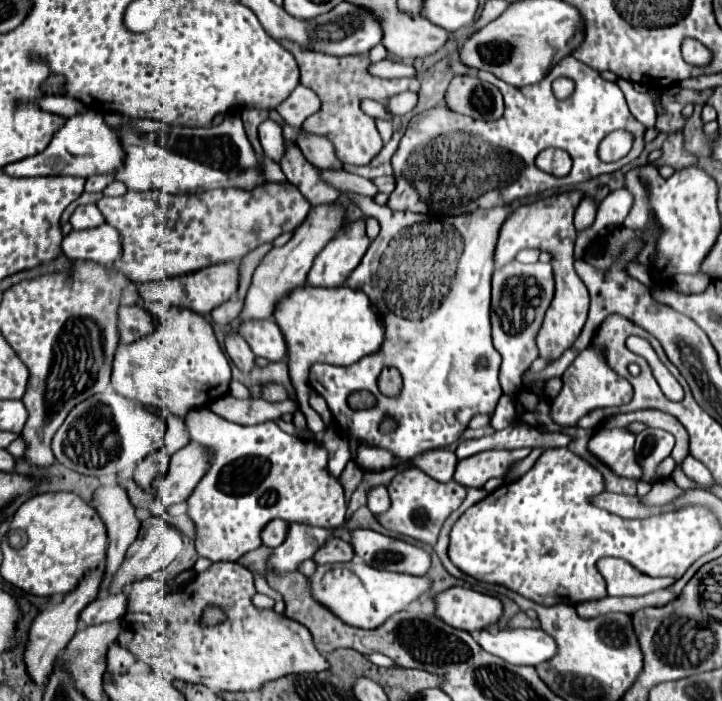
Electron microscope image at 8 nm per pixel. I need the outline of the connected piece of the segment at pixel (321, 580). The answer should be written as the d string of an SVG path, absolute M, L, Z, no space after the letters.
M358 560L344 562L344 564L332 564L332 566L318 566L308 580L312 586L312 598L316 598L316 602L334 610L334 614L344 624L350 624L356 628L380 626L388 616L408 608L408 604L418 600L422 592L430 590L428 578L376 570Z

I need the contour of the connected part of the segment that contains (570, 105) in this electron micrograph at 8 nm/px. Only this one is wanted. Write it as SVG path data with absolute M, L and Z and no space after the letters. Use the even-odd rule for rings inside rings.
M576 58L558 62L538 84L532 86L516 88L482 70L478 72L478 78L494 84L504 94L504 116L494 122L470 120L468 116L456 114L446 106L436 106L416 114L410 120L396 154L392 156L396 188L388 200L390 208L420 214L440 212L440 216L452 216L476 210L480 206L492 208L510 204L524 196L540 194L548 188L578 184L594 176L620 170L644 150L646 126L632 118L618 84L600 78L596 70L584 66ZM560 76L576 82L576 92L568 100L558 100L552 94L550 84ZM618 128L634 134L634 146L618 162L606 164L598 158L598 144L606 134ZM550 146L562 148L572 156L574 166L568 176L558 178L536 168L536 156Z

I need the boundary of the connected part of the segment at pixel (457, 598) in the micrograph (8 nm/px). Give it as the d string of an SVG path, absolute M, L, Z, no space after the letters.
M448 588L434 596L436 616L454 628L474 632L498 622L502 604L498 598L470 588Z

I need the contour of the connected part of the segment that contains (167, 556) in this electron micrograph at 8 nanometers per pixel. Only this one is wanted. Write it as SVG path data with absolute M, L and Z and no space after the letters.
M150 516L148 520L142 522L142 528L140 528L140 534L138 534L136 542L126 550L124 562L120 564L120 570L114 574L112 584L108 584L106 592L108 592L108 594L120 594L120 592L124 592L126 586L130 586L132 582L150 578L154 572L168 568L168 566L172 564L172 560L178 556L180 550L182 550L180 532L178 532L174 526L166 524L160 516Z

